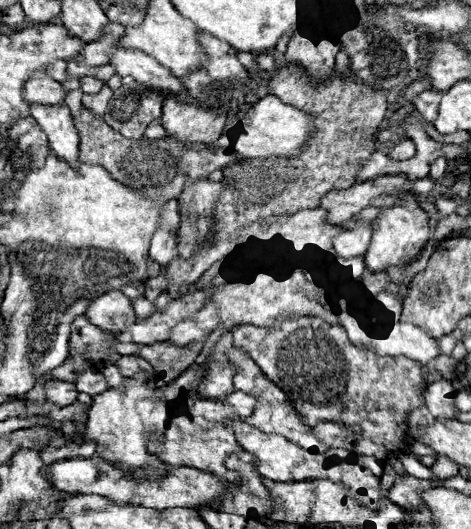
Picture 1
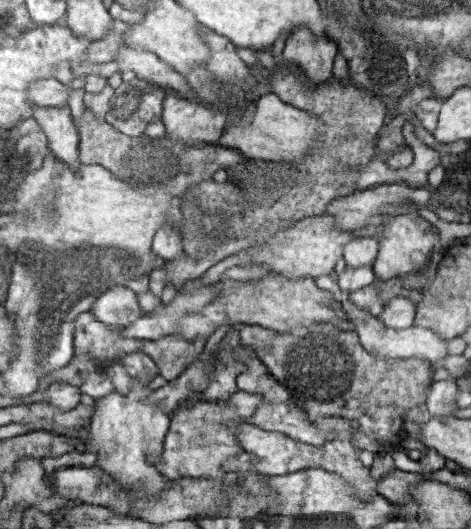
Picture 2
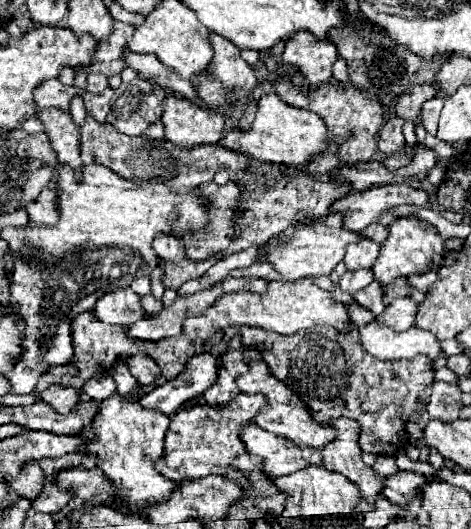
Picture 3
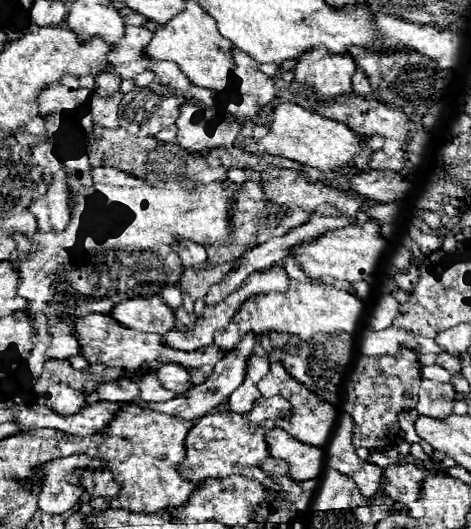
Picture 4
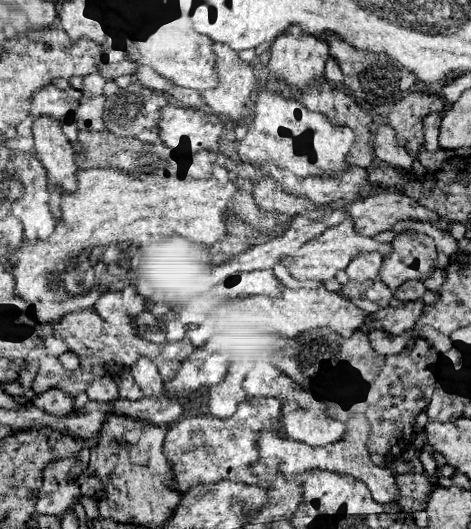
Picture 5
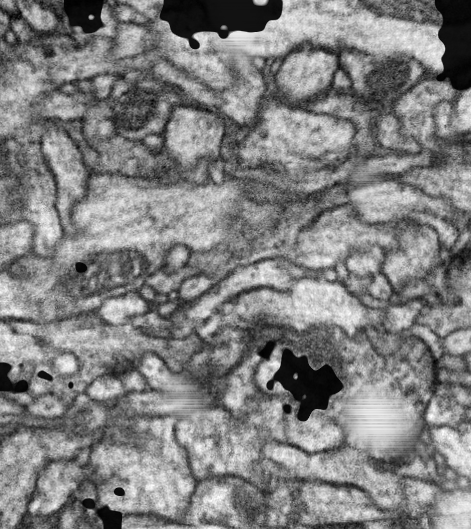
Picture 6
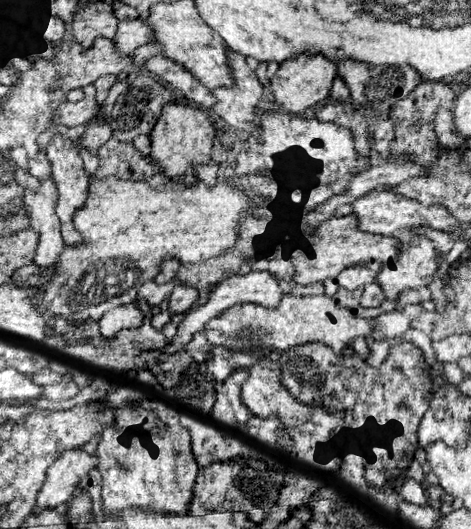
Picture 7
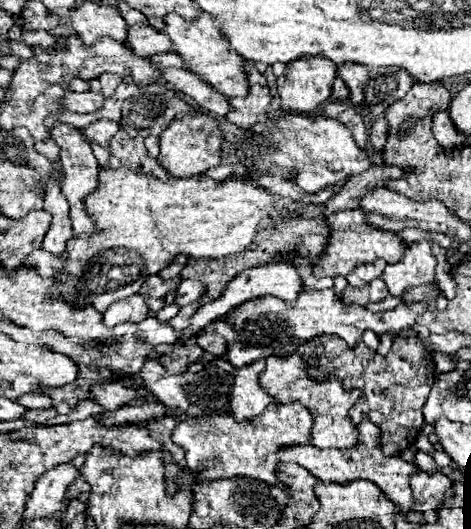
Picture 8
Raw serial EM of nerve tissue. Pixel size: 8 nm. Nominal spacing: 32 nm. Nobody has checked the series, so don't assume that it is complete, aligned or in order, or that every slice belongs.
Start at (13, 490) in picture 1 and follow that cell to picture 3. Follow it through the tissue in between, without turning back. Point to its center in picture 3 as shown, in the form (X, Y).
(29, 484)

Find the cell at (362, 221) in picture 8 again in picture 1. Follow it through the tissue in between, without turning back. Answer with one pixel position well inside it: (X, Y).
(302, 238)

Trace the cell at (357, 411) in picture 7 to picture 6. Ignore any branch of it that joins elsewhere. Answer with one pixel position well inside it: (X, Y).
(392, 394)

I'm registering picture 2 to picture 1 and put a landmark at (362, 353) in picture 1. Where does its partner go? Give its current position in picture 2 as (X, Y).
(372, 355)

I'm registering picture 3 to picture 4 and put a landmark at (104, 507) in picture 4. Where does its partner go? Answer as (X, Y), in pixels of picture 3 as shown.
(94, 508)

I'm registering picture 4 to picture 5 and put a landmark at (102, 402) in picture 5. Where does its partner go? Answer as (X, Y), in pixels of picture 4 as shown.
(119, 402)

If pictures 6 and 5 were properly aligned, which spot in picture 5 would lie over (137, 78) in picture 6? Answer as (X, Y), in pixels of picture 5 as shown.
(127, 82)

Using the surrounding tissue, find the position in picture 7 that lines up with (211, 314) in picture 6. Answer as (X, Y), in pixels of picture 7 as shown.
(197, 328)

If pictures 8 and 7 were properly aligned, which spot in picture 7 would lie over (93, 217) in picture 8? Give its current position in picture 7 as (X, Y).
(85, 231)

